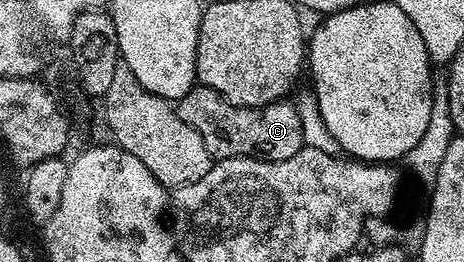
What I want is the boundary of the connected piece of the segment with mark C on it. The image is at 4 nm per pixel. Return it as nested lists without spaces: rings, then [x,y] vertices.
[[[196,85],[174,104],[174,109],[185,125],[201,133],[201,141],[205,141],[205,149],[209,149],[215,161],[244,157],[281,161],[293,157],[305,145],[299,108],[291,101],[270,103],[264,107],[238,107],[225,101],[225,97],[213,89]]]

